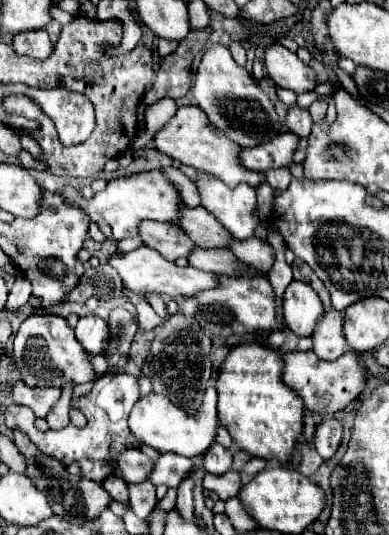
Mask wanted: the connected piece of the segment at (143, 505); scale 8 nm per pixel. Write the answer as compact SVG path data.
M145 480L139 484L129 484L129 508L139 516L139 518L147 518L149 512L155 508L157 504L157 496L155 496L155 486Z

